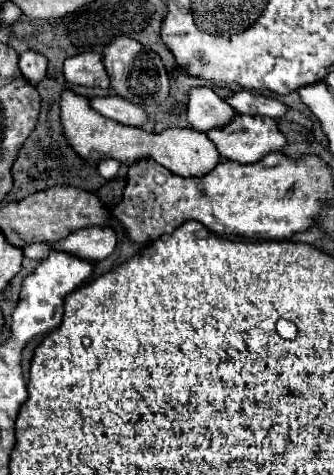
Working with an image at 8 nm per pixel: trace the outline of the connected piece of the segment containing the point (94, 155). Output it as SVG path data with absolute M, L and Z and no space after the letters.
M64 90L60 98L60 124L62 124L62 134L66 142L72 146L72 150L90 166L96 166L102 160L114 158L122 164L132 164L138 160L152 158L170 172L178 176L202 176L218 164L220 154L214 146L214 142L198 130L192 128L168 128L160 134L146 132L142 128L132 128L132 126L122 126L100 112L96 112L90 106L90 100L72 92Z

